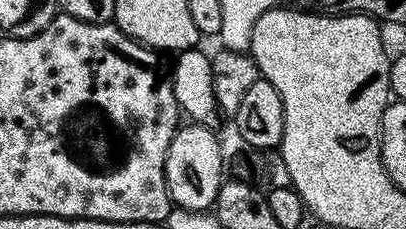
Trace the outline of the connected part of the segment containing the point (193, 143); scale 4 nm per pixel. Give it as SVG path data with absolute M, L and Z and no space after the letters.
M180 125L169 144L165 162L167 191L171 193L172 203L185 210L210 211L225 181L223 167L225 167L225 161L221 154L219 136L212 127Z

